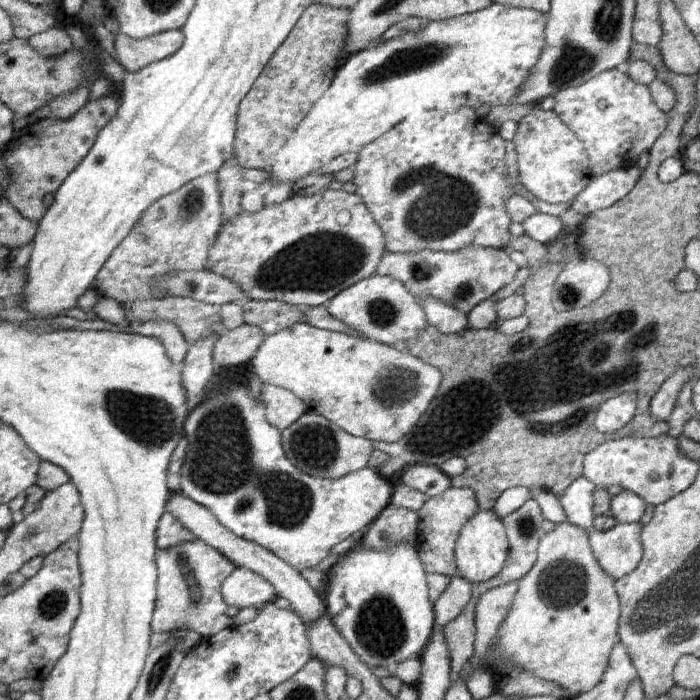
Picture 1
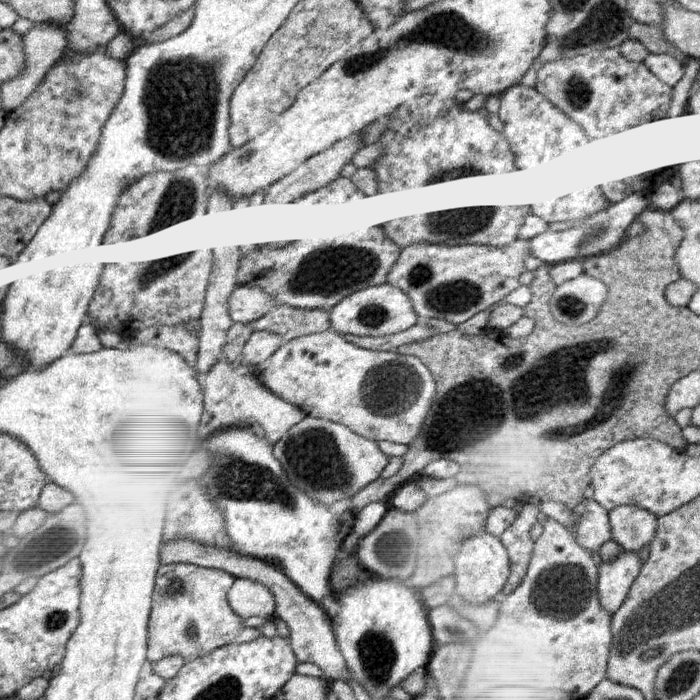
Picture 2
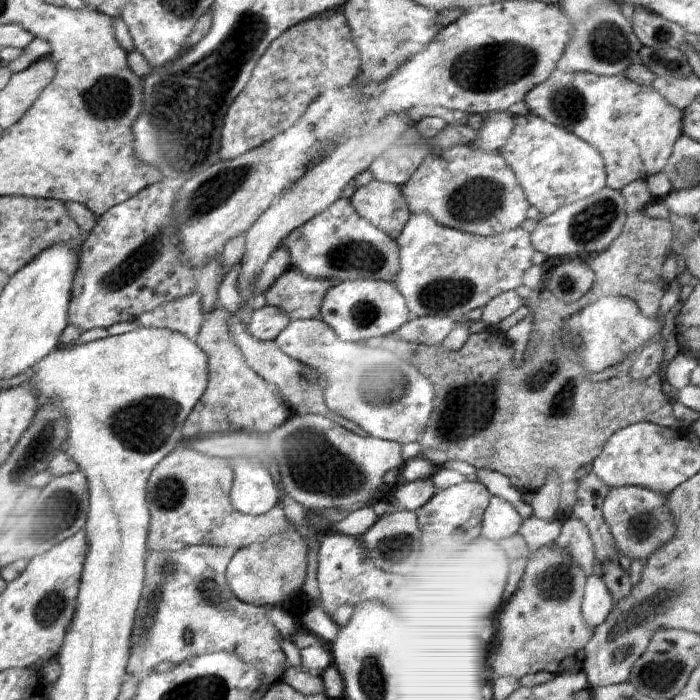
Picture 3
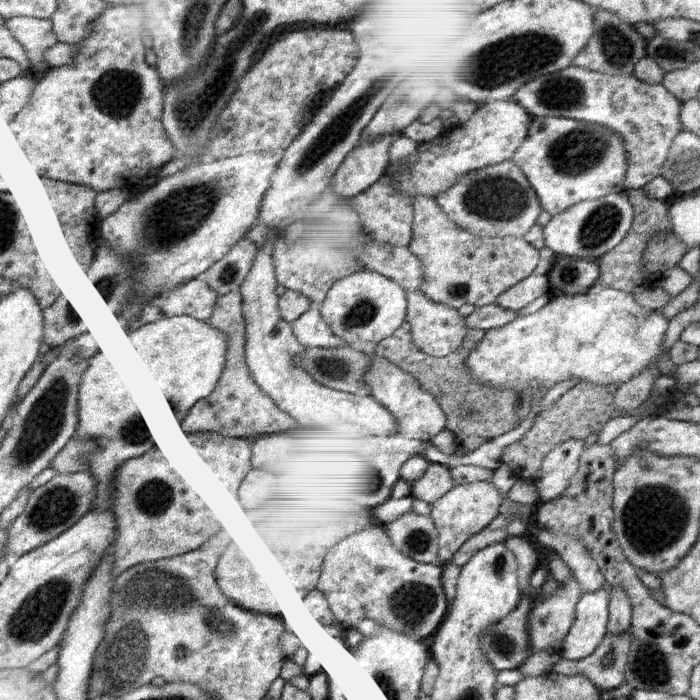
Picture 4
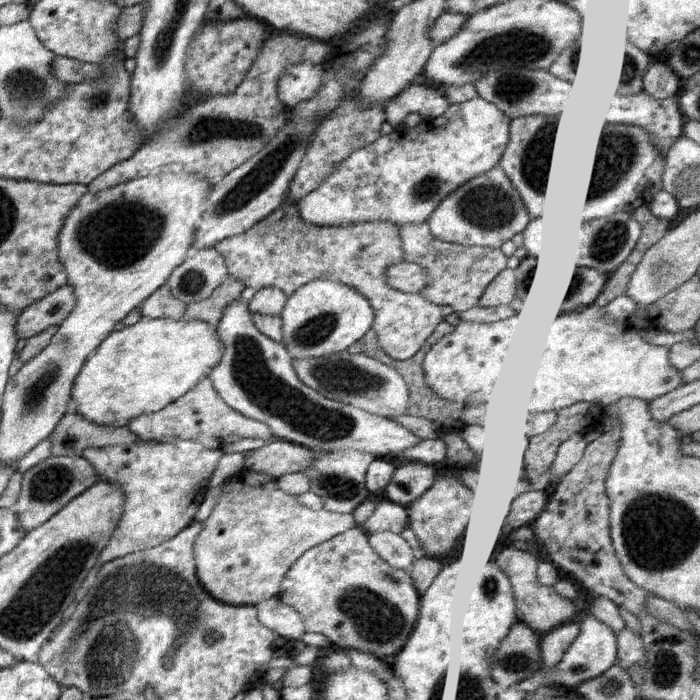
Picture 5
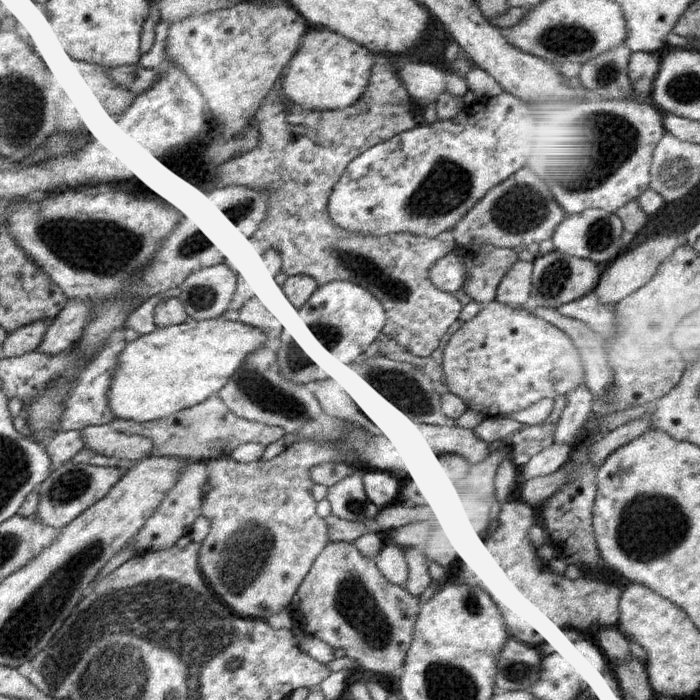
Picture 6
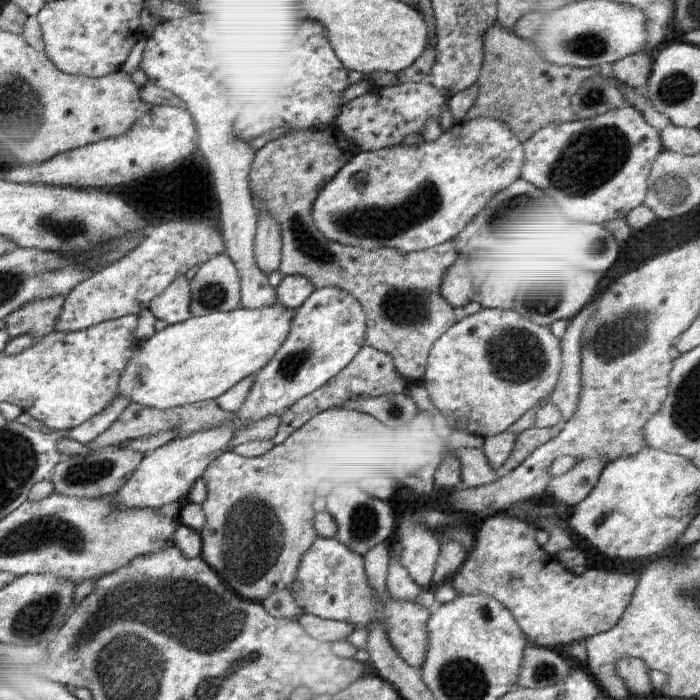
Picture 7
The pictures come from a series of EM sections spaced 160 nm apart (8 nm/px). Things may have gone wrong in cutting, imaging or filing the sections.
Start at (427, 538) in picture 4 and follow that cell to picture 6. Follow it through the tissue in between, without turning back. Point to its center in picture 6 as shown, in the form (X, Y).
(390, 562)

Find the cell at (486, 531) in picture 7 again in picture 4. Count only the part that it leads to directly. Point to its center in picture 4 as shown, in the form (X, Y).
(527, 558)

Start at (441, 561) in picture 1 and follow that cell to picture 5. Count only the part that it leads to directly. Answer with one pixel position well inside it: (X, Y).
(437, 521)

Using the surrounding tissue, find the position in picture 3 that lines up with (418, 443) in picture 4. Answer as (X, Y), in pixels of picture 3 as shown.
(411, 447)

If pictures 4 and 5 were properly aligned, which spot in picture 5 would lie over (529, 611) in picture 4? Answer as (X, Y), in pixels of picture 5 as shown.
(527, 621)

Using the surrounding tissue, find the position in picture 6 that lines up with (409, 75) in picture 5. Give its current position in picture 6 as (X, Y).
(442, 68)

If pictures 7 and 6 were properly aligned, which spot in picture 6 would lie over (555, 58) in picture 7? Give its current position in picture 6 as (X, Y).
(564, 50)

